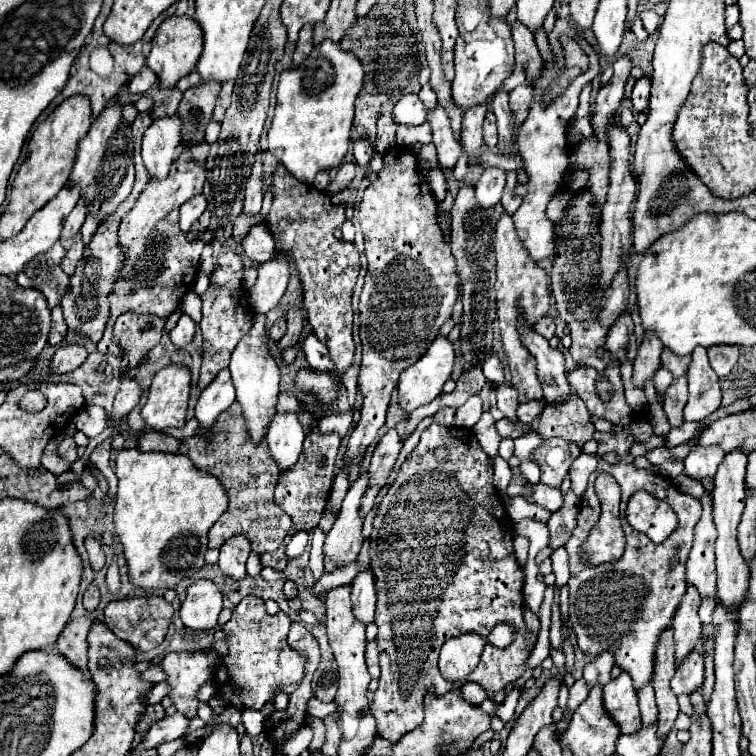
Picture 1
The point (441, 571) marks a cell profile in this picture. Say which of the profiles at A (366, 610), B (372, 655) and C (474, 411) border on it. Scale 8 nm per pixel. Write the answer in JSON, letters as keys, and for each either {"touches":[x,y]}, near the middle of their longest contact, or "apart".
{"A":{"touches":[376,591]},"B":{"touches":[379,658]},"C":{"touches":[462,428]}}

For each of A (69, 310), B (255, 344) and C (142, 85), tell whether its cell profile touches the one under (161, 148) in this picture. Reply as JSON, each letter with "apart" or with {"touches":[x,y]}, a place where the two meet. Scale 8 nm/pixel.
{"A":{"touches":[140,149]},"B":"apart","C":"apart"}

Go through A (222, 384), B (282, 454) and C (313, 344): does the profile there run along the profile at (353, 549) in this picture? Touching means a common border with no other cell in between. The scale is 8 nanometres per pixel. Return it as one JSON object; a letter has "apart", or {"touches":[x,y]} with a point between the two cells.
{"A":"apart","B":"apart","C":"apart"}

